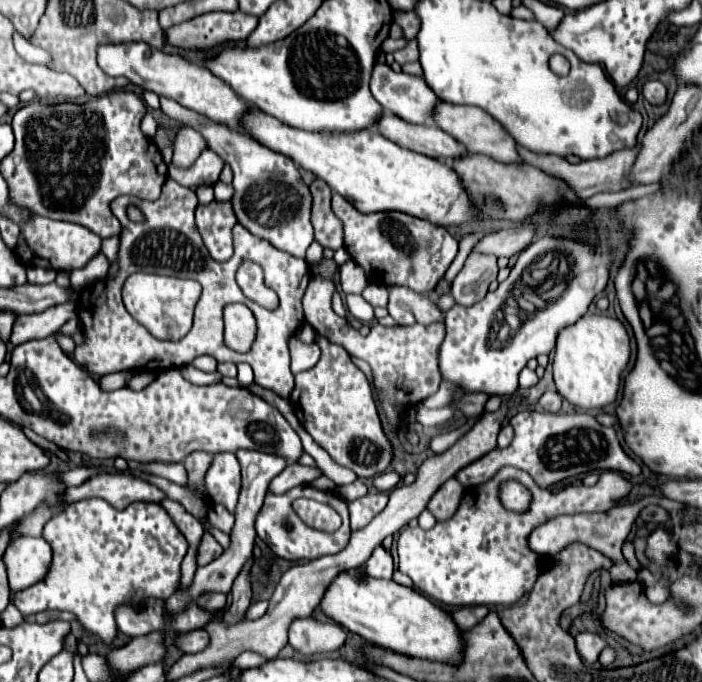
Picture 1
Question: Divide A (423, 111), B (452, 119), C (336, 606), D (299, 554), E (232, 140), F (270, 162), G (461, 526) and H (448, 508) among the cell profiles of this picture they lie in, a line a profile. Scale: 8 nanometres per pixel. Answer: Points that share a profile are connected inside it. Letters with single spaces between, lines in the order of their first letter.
A
B
C
D
E F
G
H

